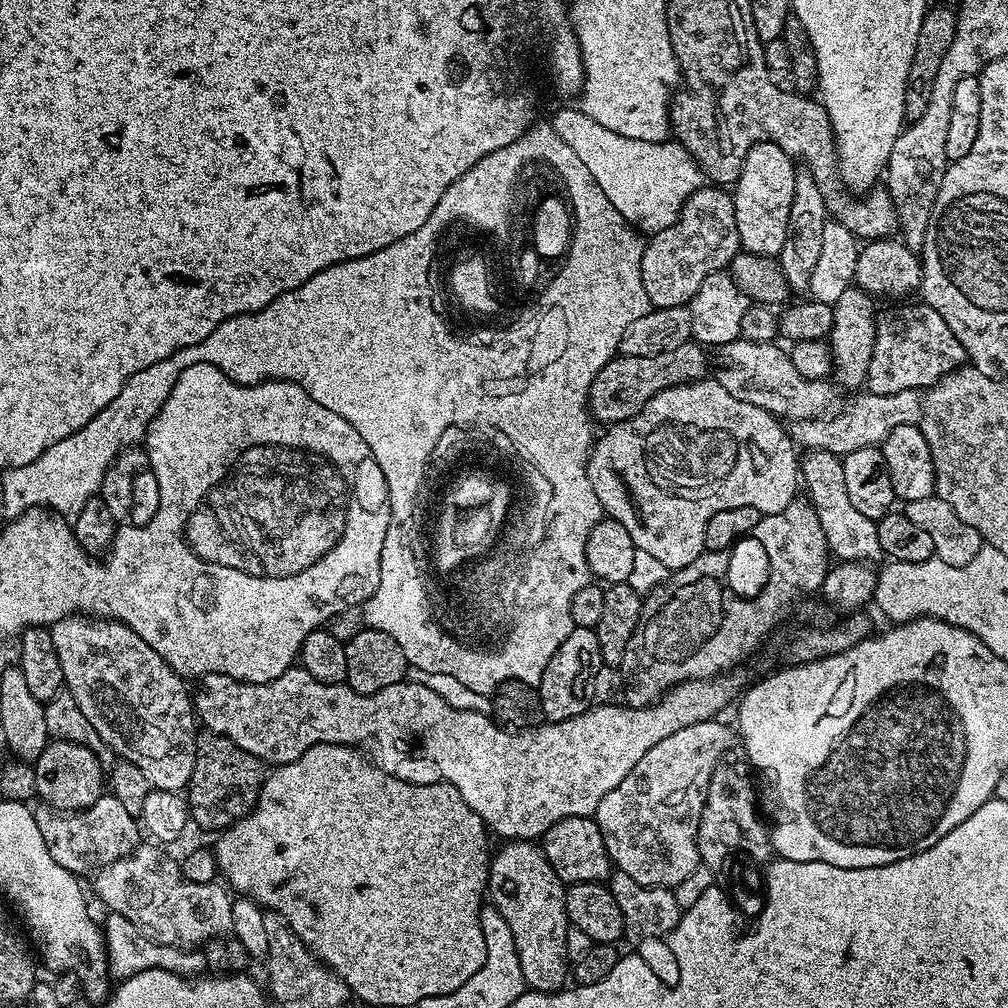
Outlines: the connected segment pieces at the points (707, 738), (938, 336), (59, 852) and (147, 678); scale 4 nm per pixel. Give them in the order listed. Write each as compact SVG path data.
M719 719L703 720L697 724L686 726L650 746L642 758L598 802L594 819L604 839L604 845L608 851L609 861L619 871L630 874L634 882L638 882L647 888L670 888L675 890L678 882L694 870L701 867L700 851L696 845L696 827L700 825L700 809L704 807L704 798L708 794L708 783L712 777L712 771L721 767L724 752L732 748L732 732L724 724L719 724Z
M900 302L897 308L876 313L874 350L866 381L867 391L889 396L899 392L927 390L937 384L941 376L955 372L965 363L964 347L954 338L944 319L930 305L917 302Z
M111 794L98 797L89 808L83 808L80 812L71 814L58 814L56 809L47 806L36 806L32 808L34 818L38 822L38 830L42 830L42 842L46 842L46 850L50 850L50 858L75 874L77 877L84 878L84 875L95 874L100 869L118 862L123 856L129 856L131 852L142 843L142 828L138 823L137 817L131 816Z
M83 614L67 616L51 625L54 650L58 650L58 662L62 662L64 688L78 702L78 710L86 714L90 726L94 726L96 737L106 749L113 748L121 760L129 760L142 774L146 774L153 789L179 793L187 789L190 774L194 770L196 746L194 724L194 700L185 677L167 664L134 630L117 624L89 618Z

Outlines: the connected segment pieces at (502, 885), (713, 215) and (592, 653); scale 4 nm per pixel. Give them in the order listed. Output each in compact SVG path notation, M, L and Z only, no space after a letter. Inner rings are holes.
M526 840L505 843L505 848L495 849L488 866L487 899L491 907L497 908L510 926L510 934L516 940L518 962L522 966L522 978L533 992L559 992L565 987L564 979L570 976L570 956L568 960L568 932L570 925L564 905L565 883L554 874L550 862L544 857L543 847Z
M720 186L697 188L696 193L682 206L679 221L655 233L649 239L652 241L644 244L644 253L640 259L640 280L644 283L649 301L658 308L687 305L698 286L702 286L710 274L725 267L729 252L724 239L728 232L730 236L733 224L731 195Z
M573 627L566 642L562 642L562 646L554 650L550 662L546 662L546 670L538 685L543 719L555 722L581 716L582 713L588 711L590 707L588 695L591 694L592 687L596 684L596 675L599 674L600 668L602 669L602 661L596 629Z

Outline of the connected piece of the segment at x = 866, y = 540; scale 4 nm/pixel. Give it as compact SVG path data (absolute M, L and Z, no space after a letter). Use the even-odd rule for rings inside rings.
M812 450L807 455L805 460L803 457L799 461L798 472L802 477L803 487L804 484L808 487L807 499L816 509L817 517L828 536L831 551L836 556L840 555L839 559L844 562L873 562L872 560L881 559L876 521L858 514L858 510L854 510L854 506L851 505L837 453Z

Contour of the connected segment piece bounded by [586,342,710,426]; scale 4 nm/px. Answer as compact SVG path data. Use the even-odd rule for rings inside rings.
M689 342L674 346L662 354L654 354L650 358L630 358L619 354L613 356L592 379L586 401L591 419L597 425L604 424L603 426L621 424L623 420L629 420L631 416L638 414L642 406L646 406L646 402L650 402L650 398L654 398L662 390L705 379L707 372L704 371L707 368L709 371L710 364L700 357L700 352L701 345Z

